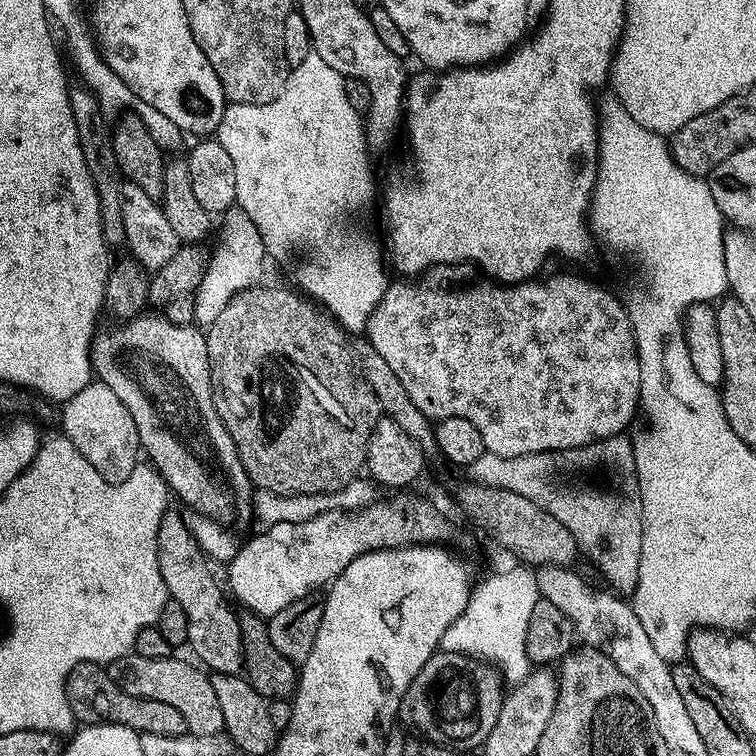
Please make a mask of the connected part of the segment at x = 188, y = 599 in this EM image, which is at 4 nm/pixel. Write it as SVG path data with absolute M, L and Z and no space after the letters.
M175 510L169 511L158 526L156 553L158 570L162 570L162 582L166 586L170 599L178 602L182 610L186 610L187 647L196 651L195 659L212 672L231 676L241 675L244 667L244 647L240 637L240 616L232 613L233 605L226 599L225 589L221 585L221 589L216 585L216 580L208 569L209 561L205 553L201 552L200 544L192 535L191 527L180 521L180 516Z

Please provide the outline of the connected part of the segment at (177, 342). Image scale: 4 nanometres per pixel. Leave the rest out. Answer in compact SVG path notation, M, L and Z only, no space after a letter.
M141 314L135 316L133 320L113 323L113 328L97 331L92 337L92 371L95 379L105 383L111 390L114 390L119 401L123 402L130 415L134 418L134 423L137 426L138 438L143 455L147 457L153 468L164 477L168 483L169 489L173 493L176 492L193 508L194 511L200 512L201 517L211 518L217 524L225 526L233 526L232 524L244 524L248 519L253 519L254 516L254 485L252 479L248 477L248 472L242 466L238 450L234 446L234 438L230 438L230 434L226 430L226 426L222 422L222 418L216 409L216 403L212 401L212 375L210 374L210 358L208 357L208 338L203 331L200 332L196 326L192 324L175 324L170 322L162 314L156 316L148 316L149 314Z

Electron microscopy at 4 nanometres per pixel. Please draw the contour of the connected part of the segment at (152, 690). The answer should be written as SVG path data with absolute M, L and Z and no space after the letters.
M129 654L120 656L107 665L108 676L126 694L134 694L138 698L157 700L166 705L173 713L184 719L191 735L196 738L221 735L224 732L222 706L218 706L218 694L214 694L212 677L203 667L195 663L187 664L184 660L172 660L171 655L162 658L146 658Z

